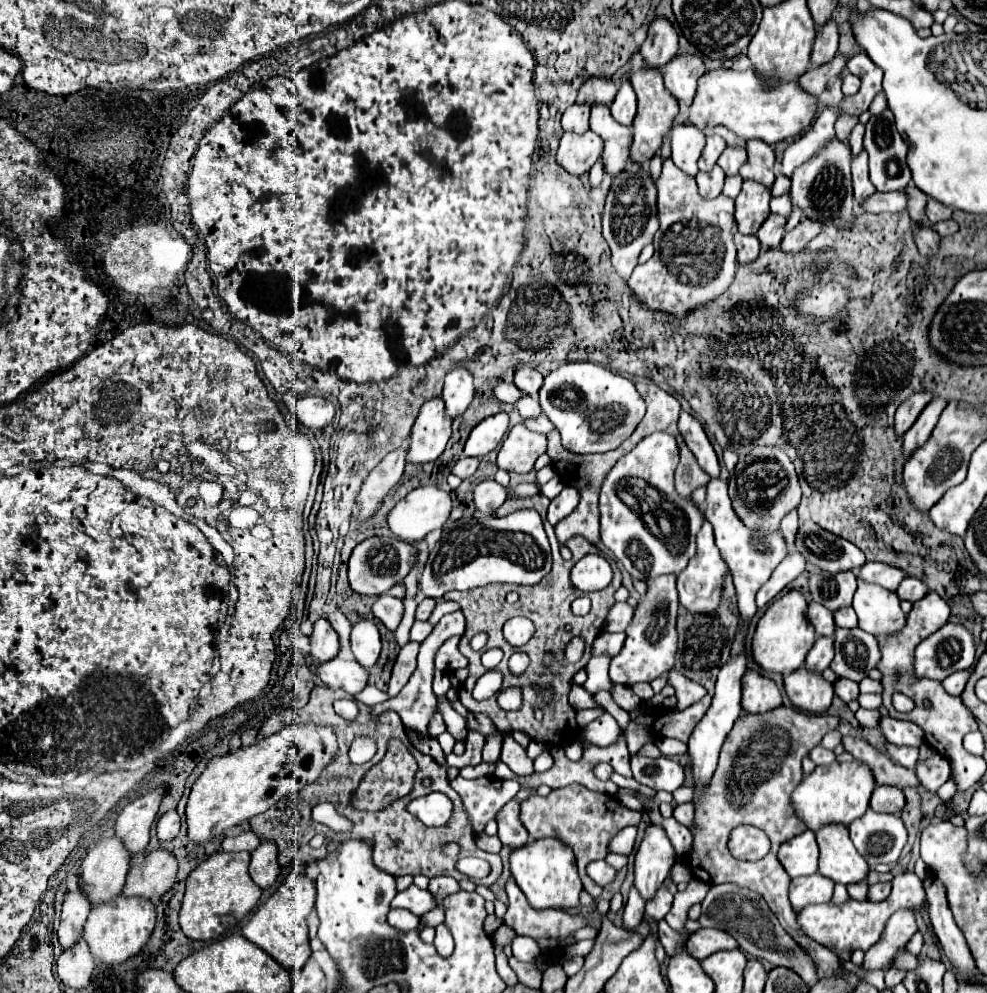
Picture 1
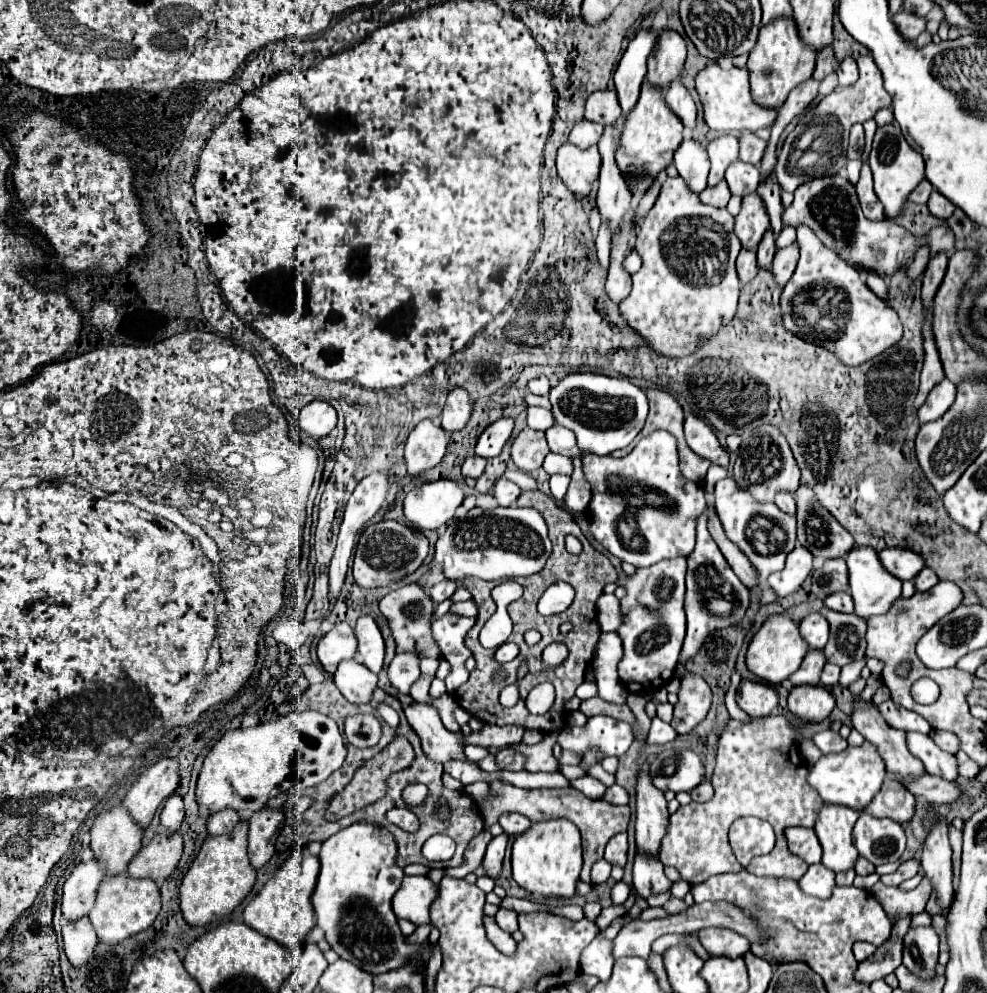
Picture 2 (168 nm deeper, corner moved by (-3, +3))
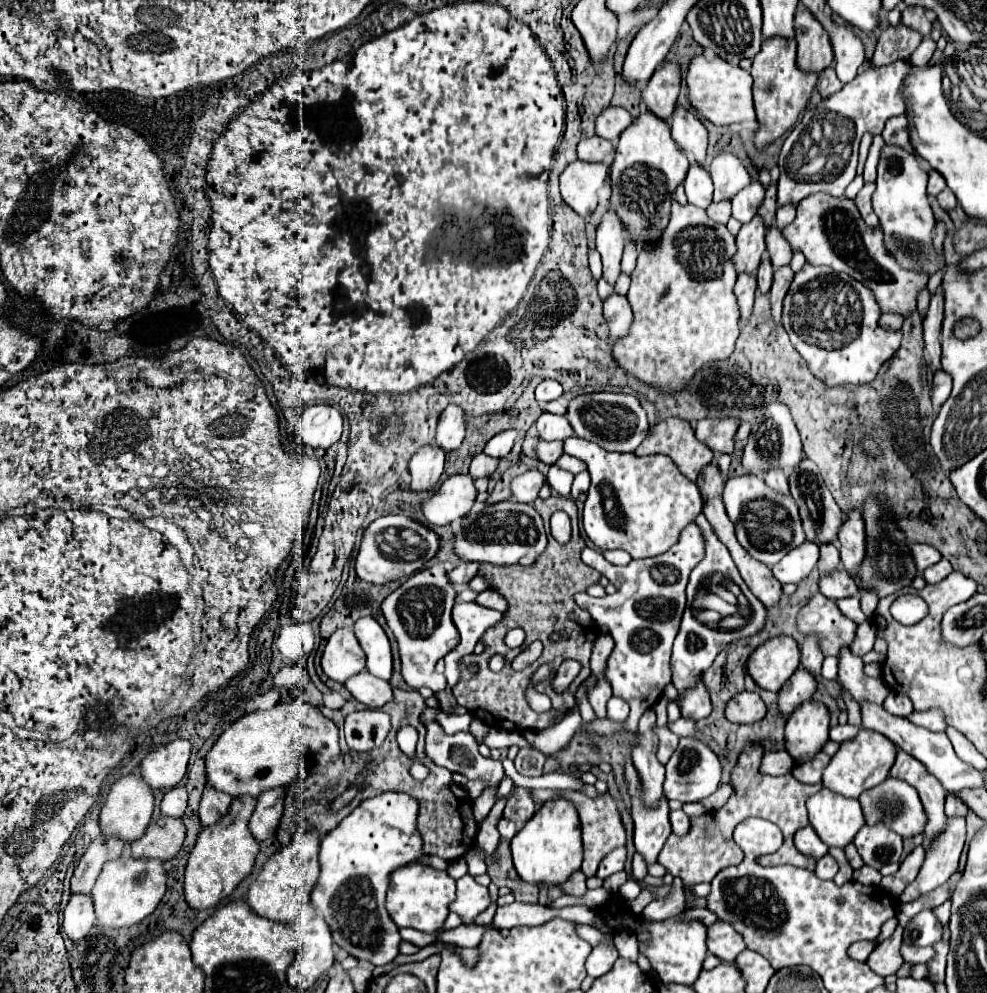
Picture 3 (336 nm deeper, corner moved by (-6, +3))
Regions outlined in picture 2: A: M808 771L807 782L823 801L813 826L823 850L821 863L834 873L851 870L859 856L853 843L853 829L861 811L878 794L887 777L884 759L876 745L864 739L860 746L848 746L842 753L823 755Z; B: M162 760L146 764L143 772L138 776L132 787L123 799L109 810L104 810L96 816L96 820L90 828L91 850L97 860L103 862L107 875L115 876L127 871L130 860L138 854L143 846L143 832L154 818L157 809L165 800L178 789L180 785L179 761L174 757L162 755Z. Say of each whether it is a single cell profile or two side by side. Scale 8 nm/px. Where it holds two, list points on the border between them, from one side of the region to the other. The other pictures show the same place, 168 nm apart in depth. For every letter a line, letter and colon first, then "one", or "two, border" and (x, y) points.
A: two, border (823, 803), (846, 805), (849, 808), (860, 811)
B: two, border (123, 803), (130, 816), (143, 829)

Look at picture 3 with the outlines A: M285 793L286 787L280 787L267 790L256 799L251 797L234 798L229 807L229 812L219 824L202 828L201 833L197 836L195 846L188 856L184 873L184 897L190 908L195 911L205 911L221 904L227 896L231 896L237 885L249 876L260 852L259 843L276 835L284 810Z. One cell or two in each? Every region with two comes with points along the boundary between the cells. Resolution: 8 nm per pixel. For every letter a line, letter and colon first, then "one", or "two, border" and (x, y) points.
A: two, border (256, 799), (247, 825), (252, 837), (258, 843)

